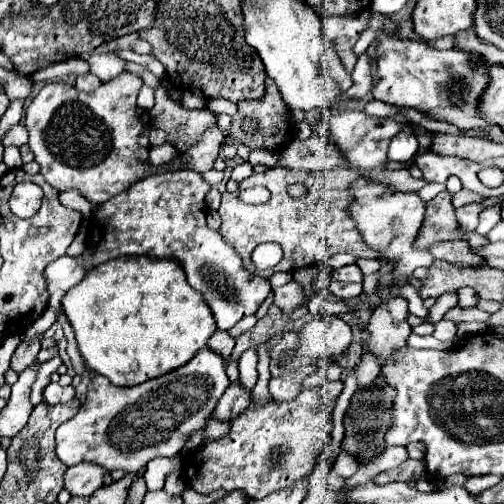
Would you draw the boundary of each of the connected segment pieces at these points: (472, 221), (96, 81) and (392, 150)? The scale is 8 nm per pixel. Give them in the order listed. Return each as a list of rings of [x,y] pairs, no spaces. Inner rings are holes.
[[[466,204],[462,208],[456,210],[458,222],[460,222],[460,230],[462,232],[470,232],[478,226],[478,214],[484,210],[482,204]]]
[[[94,74],[78,76],[78,80],[76,80],[76,88],[78,88],[78,90],[84,90],[84,92],[92,92],[92,90],[96,90],[98,86],[102,86],[102,80],[100,80],[98,76],[94,76]]]
[[[410,130],[400,132],[398,136],[392,138],[390,148],[388,148],[388,160],[392,162],[408,162],[418,150],[418,140]]]

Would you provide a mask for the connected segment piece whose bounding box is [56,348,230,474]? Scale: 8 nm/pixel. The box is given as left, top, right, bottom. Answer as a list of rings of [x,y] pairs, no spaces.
[[[208,348],[200,350],[188,364],[176,368],[174,372],[148,380],[144,384],[132,386],[132,388],[112,386],[108,378],[94,374],[88,386],[86,402],[80,406],[78,414],[70,418],[68,422],[60,424],[56,430],[56,454],[66,466],[74,466],[80,462],[92,462],[92,464],[102,466],[108,472],[122,470],[124,474],[136,474],[144,470],[152,458],[176,456],[184,448],[188,436],[204,428],[208,414],[214,412],[228,384],[230,380],[226,376],[226,360]]]

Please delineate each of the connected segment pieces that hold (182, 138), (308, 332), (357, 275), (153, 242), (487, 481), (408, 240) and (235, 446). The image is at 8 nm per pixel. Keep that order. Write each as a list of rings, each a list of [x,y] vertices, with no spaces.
[[[156,88],[154,94],[156,94],[156,104],[150,110],[154,126],[166,132],[166,142],[176,146],[178,152],[186,152],[194,142],[197,142],[205,129],[216,124],[212,112],[204,108],[188,110],[178,102],[172,102],[164,88]]]
[[[322,316],[300,330],[300,344],[316,360],[332,360],[348,350],[350,326],[338,316]]]
[[[352,264],[352,266],[342,266],[338,270],[332,270],[330,278],[336,282],[362,282],[362,272],[356,264]]]
[[[188,170],[152,174],[136,182],[130,190],[98,206],[90,222],[90,242],[78,256],[82,266],[90,270],[120,256],[176,258],[186,272],[188,284],[198,290],[204,302],[210,306],[216,326],[228,332],[244,316],[254,314],[272,288],[268,280],[252,276],[242,266],[242,260],[234,248],[228,246],[216,230],[206,226],[208,192],[210,184],[200,174]]]
[[[488,474],[488,476],[472,476],[472,478],[468,478],[468,482],[466,482],[466,490],[468,490],[470,494],[480,494],[480,492],[492,488],[494,484],[498,484],[500,480],[502,480],[500,476],[492,476],[492,474]]]
[[[364,174],[350,188],[350,192],[356,198],[356,202],[350,208],[352,218],[356,220],[356,224],[360,228],[360,234],[364,236],[366,244],[372,250],[378,250],[382,254],[384,262],[394,262],[396,264],[396,268],[394,268],[394,274],[396,274],[394,282],[396,284],[406,284],[408,274],[412,274],[420,266],[428,268],[434,262],[430,252],[420,252],[420,250],[414,248],[414,240],[416,240],[418,230],[422,226],[424,208],[426,208],[416,192],[408,192],[408,194],[396,192],[390,186],[368,180]]]
[[[336,380],[302,390],[288,402],[268,400],[254,404],[252,400],[246,412],[230,420],[230,432],[226,436],[210,440],[186,456],[184,478],[200,494],[224,488],[226,492],[244,490],[250,498],[264,498],[266,494],[290,488],[314,470],[318,454],[330,444],[332,410],[342,390],[344,384]]]

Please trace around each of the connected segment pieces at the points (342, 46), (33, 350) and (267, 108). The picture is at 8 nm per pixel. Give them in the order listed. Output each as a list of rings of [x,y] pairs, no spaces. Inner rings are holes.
[[[364,10],[360,16],[348,16],[348,18],[322,18],[322,34],[328,44],[332,44],[332,50],[342,60],[344,68],[352,72],[356,64],[354,44],[360,38],[362,30],[366,28],[370,10]]]
[[[40,338],[30,340],[30,342],[22,342],[22,344],[18,346],[18,350],[14,352],[14,356],[12,356],[10,368],[20,374],[20,372],[26,370],[28,366],[32,366],[32,362],[34,362],[36,356],[38,356],[38,352],[40,352]]]
[[[266,78],[266,96],[262,100],[240,100],[236,106],[238,106],[238,114],[232,118],[232,124],[230,124],[228,132],[226,132],[228,140],[242,142],[250,150],[258,150],[258,148],[262,148],[262,150],[278,150],[278,148],[286,146],[292,140],[292,136],[296,132],[296,124],[290,122],[288,108],[284,104],[284,100],[280,98],[280,92],[276,90],[276,84],[272,82],[272,78]],[[248,116],[254,116],[258,120],[258,132],[252,138],[248,138],[248,134],[240,128],[242,120],[248,118]]]

